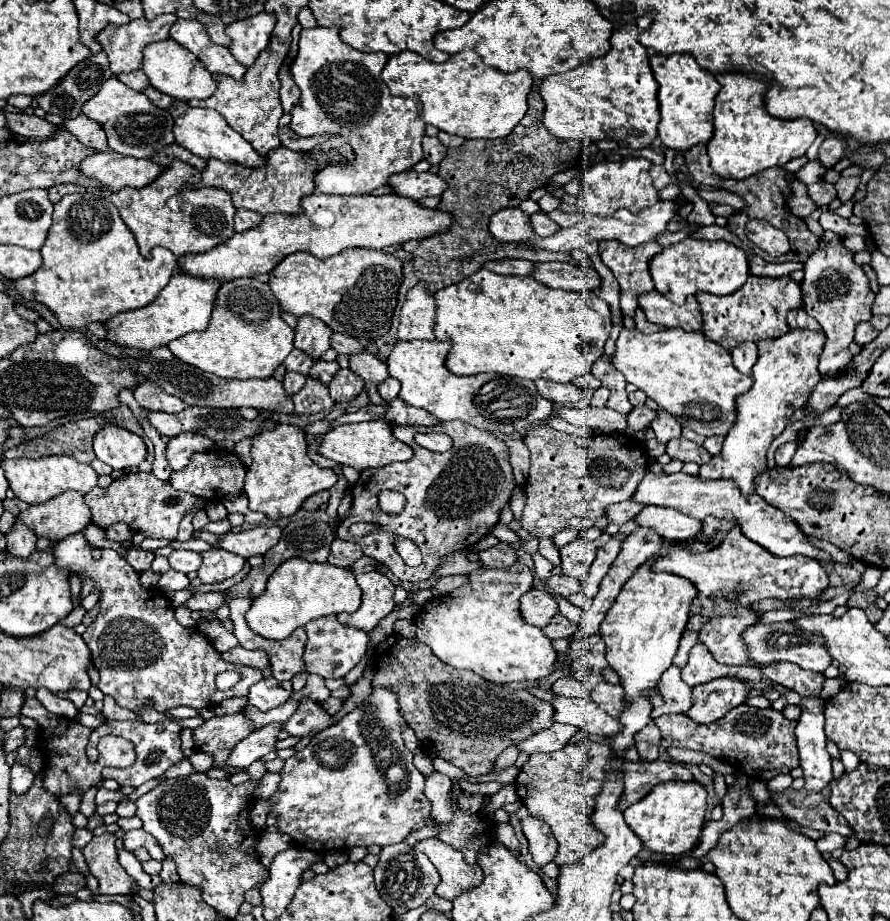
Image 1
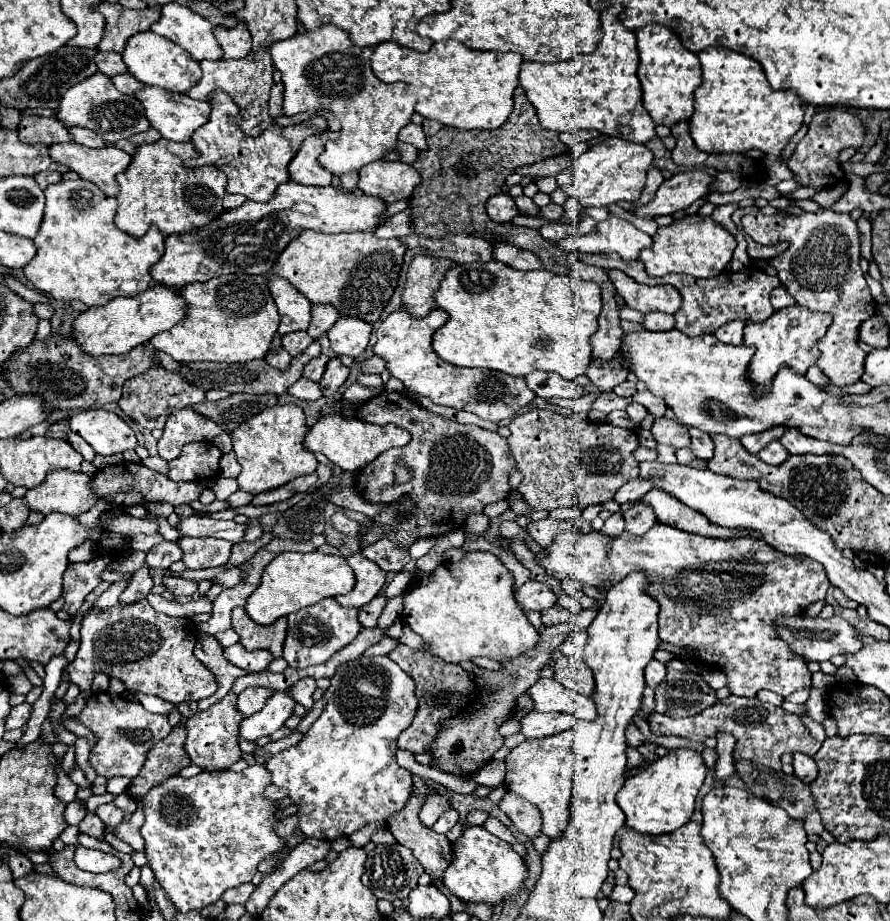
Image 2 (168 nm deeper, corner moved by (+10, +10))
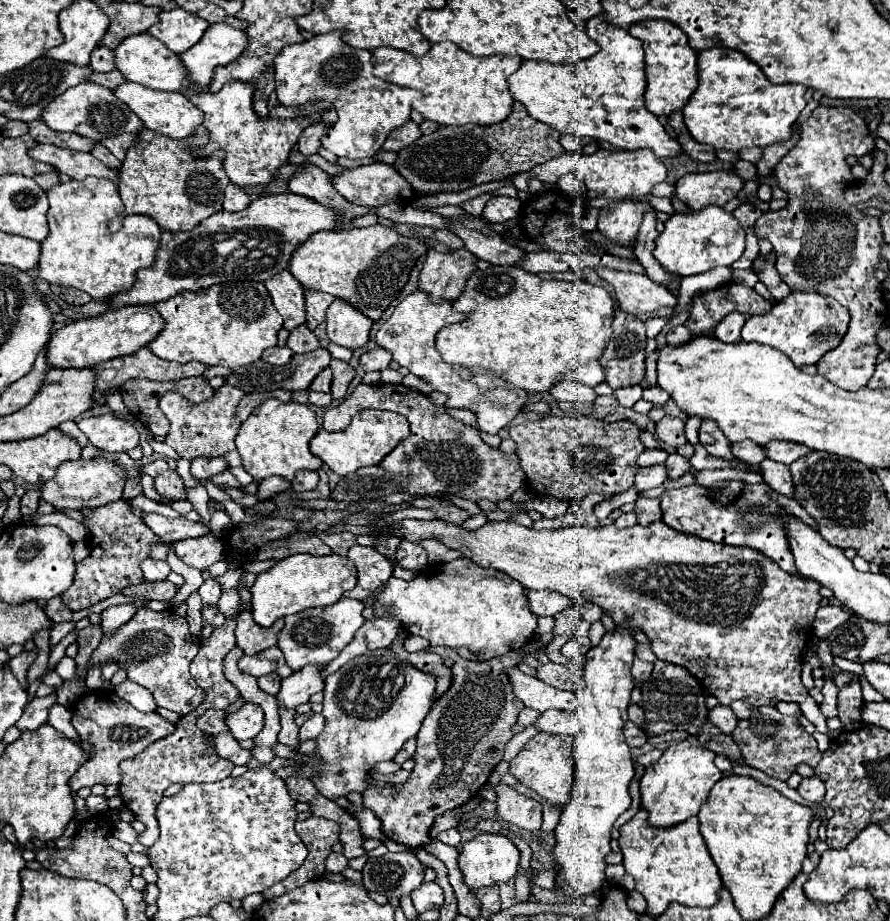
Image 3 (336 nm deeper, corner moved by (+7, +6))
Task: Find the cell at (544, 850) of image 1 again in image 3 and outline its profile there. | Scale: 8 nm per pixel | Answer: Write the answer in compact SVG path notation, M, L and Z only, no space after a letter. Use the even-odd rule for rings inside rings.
M499 783L495 787L495 793L497 793L497 815L503 821L507 821L509 825L515 825L519 829L539 831L541 803L517 793L513 787L509 787L505 783Z

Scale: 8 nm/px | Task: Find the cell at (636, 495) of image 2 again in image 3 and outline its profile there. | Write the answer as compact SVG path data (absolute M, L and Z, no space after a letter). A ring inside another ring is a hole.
M665 463L651 465L651 467L645 467L645 469L637 471L637 475L635 475L635 487L639 489L639 493L643 493L643 491L659 487L665 479L667 479Z

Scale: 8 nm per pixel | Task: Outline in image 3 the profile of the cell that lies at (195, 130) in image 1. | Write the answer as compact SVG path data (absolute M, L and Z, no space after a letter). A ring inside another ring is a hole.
M125 81L113 91L141 121L147 129L153 129L157 133L163 133L173 139L183 139L189 137L197 125L201 125L203 113L183 95L183 93L165 93L165 91L155 91L137 83Z

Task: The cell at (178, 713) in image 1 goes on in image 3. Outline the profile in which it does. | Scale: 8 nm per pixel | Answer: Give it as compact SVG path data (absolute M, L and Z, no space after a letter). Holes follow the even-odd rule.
M125 679L121 685L117 685L117 687L115 687L115 693L117 693L121 699L133 703L135 709L139 709L139 711L151 713L151 711L157 709L153 695L151 695L145 687L133 683L131 679Z

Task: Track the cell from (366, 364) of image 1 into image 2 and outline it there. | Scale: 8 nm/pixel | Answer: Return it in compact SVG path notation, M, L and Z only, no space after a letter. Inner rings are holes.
M340 317L338 323L328 331L330 347L336 355L348 355L352 359L358 359L364 355L368 341L370 341L372 325L368 325L362 319L352 317Z

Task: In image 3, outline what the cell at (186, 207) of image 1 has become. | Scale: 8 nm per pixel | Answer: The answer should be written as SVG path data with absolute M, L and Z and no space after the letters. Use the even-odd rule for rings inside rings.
M149 129L137 135L119 169L119 195L125 205L123 215L149 215L165 231L191 231L203 219L219 213L227 183L229 177L223 171L219 153L195 157L187 139L171 139Z

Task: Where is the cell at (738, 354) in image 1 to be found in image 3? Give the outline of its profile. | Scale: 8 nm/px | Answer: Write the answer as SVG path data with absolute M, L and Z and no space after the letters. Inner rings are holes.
M729 313L729 317L725 317L721 321L721 325L717 325L717 329L715 329L717 339L719 341L725 341L725 343L739 341L743 323L745 323L745 315L743 313Z

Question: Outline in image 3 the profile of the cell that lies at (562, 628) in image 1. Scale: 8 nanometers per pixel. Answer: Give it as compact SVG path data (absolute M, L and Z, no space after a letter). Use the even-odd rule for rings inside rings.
M569 605L567 609L563 609L561 613L555 615L555 627L553 627L554 638L546 647L546 654L551 662L558 664L565 664L572 662L563 657L561 654L561 647L573 637L573 629L577 627L577 621L583 621L581 613L577 613L577 609L573 605Z

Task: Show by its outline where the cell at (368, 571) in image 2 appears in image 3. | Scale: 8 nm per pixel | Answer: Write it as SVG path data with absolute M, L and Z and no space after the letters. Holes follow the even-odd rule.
M353 545L349 549L349 559L357 567L357 585L345 593L351 599L363 601L373 595L379 587L387 583L393 573L393 567L385 555L381 555L375 547L361 547Z

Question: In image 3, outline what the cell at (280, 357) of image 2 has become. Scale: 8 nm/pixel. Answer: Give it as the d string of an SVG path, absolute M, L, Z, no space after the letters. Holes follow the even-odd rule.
M277 345L265 349L265 353L261 355L261 359L271 365L285 365L289 363L291 357L293 357L293 351L289 347L277 347Z

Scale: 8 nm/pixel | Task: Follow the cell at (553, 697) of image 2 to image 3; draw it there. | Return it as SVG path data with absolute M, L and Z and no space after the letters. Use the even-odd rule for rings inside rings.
M517 667L505 669L507 677L513 685L513 693L525 707L547 711L547 709L561 709L561 711L575 711L579 707L577 695L573 691L557 691L547 683L539 681L537 677L521 673Z

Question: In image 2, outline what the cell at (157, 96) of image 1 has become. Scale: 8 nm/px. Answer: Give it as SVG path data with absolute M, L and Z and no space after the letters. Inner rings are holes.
M122 73L122 75L116 75L114 79L114 85L120 93L126 93L126 95L134 95L136 91L140 91L144 85L138 83L138 79L132 75L132 73Z

